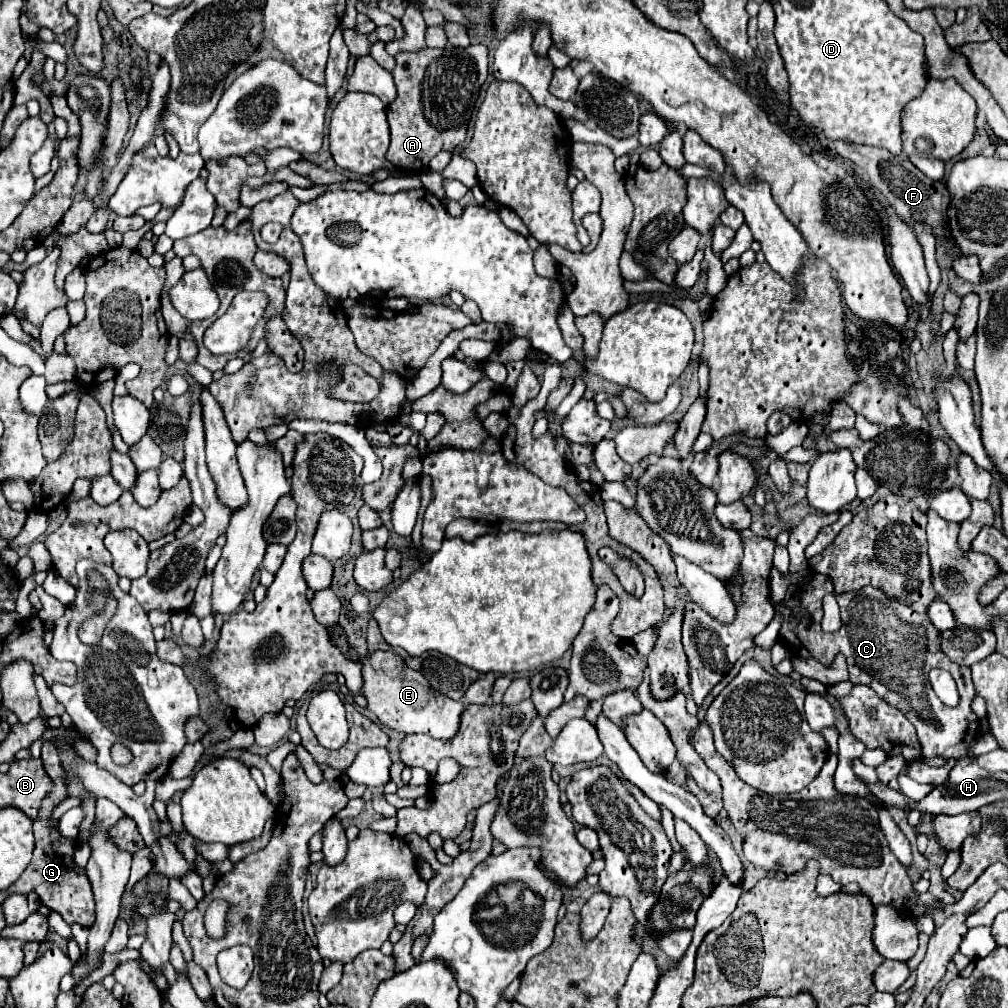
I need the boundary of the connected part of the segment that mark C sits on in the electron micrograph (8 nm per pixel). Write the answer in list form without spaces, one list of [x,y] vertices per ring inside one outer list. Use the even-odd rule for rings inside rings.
[[[826,577],[824,583],[806,581],[798,589],[798,599],[802,607],[808,611],[808,619],[794,619],[790,607],[778,603],[774,611],[784,617],[790,629],[796,633],[800,645],[808,651],[810,657],[820,661],[822,665],[830,667],[838,653],[846,657],[848,665],[848,681],[868,685],[874,689],[886,703],[898,707],[916,727],[916,733],[926,759],[930,757],[944,757],[944,759],[960,759],[968,753],[968,737],[977,737],[979,729],[978,717],[974,717],[970,709],[970,701],[976,695],[972,687],[972,679],[966,665],[958,665],[950,661],[940,647],[940,631],[930,623],[926,613],[916,613],[912,607],[900,603],[898,599],[886,597],[880,589],[866,585],[858,591],[848,591],[836,595],[840,605],[842,627],[834,633],[824,633],[820,629],[822,621],[822,597],[832,593],[832,581]],[[940,667],[948,669],[954,675],[956,687],[960,695],[956,707],[946,707],[932,691],[928,681],[928,671]]]

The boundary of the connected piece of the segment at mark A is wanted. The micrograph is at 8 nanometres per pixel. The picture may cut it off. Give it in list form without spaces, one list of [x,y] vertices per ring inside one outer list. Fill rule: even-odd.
[[[484,45],[470,47],[446,47],[446,49],[420,49],[420,51],[400,51],[396,53],[396,67],[392,77],[398,89],[396,99],[386,107],[390,123],[390,149],[386,159],[398,169],[410,175],[422,175],[428,171],[428,161],[440,151],[454,151],[466,139],[466,127],[478,99],[478,91],[488,75],[488,49]]]

